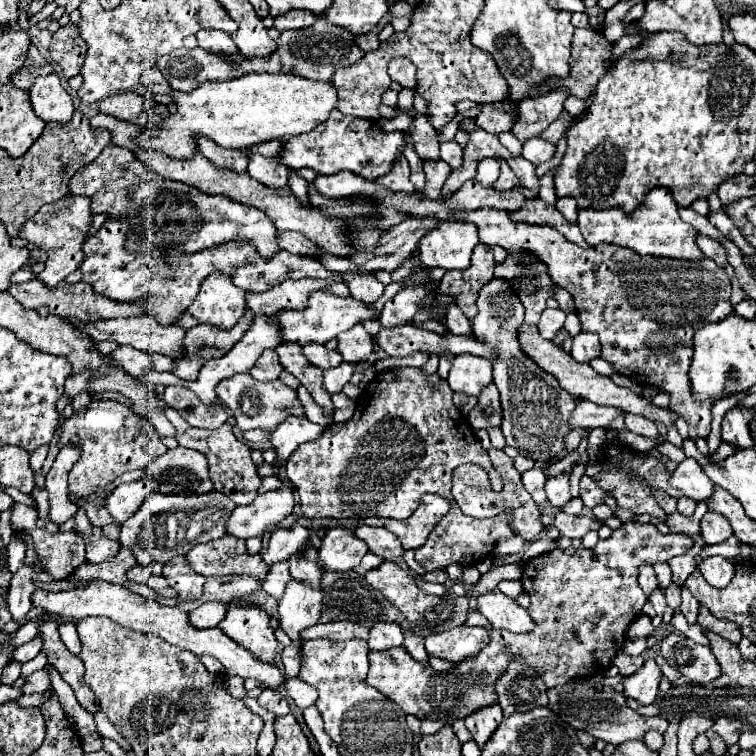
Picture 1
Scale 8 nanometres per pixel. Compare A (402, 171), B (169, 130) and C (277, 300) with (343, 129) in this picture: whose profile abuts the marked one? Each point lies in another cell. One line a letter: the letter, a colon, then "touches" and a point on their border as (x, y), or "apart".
A: touches (390, 169)
B: touches (313, 128)
C: apart

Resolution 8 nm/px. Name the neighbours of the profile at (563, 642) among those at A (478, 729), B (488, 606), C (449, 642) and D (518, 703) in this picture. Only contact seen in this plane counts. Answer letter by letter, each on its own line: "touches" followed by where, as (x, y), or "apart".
A: touches (479, 707)
B: touches (519, 632)
C: touches (477, 654)
D: touches (505, 670)

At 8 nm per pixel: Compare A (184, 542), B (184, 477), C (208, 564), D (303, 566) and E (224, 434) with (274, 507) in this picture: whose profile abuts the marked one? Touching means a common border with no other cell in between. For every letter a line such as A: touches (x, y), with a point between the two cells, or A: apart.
A: touches (227, 519)
B: apart
C: touches (235, 538)
D: apart
E: touches (248, 503)

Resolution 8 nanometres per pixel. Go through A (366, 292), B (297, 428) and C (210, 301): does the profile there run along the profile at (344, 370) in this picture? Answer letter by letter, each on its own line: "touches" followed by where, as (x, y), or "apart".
A: apart
B: apart
C: apart

